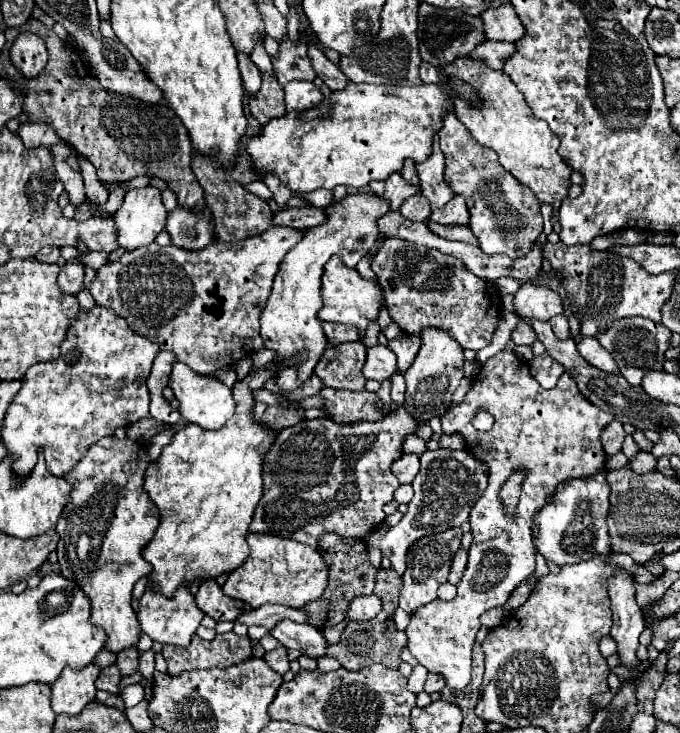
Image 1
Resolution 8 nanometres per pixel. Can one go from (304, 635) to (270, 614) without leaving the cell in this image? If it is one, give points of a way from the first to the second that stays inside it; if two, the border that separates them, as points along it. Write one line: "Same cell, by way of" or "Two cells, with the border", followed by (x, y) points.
Two cells, with the border (269, 629), (273, 628), (273, 626), (277, 624), (278, 621), (284, 619), (289, 619), (293, 622), (298, 623), (308, 623)

